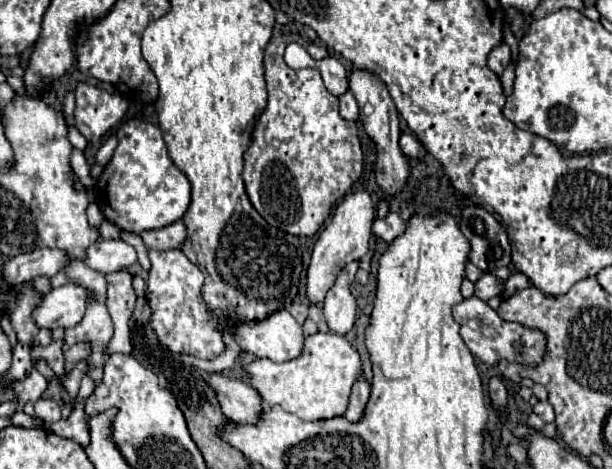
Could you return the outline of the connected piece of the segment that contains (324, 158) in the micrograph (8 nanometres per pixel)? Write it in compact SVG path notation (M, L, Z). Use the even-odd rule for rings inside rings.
M300 34L274 36L268 42L266 56L264 56L266 84L268 84L268 106L260 114L260 120L256 122L256 126L252 130L248 150L244 152L242 180L244 180L246 194L252 202L252 206L258 210L258 214L270 226L280 228L282 232L288 232L294 236L314 236L320 230L320 226L324 224L324 220L330 216L332 206L362 176L364 156L362 156L362 148L360 148L356 122L348 122L338 114L338 98L334 98L324 88L320 72L316 68L304 68L304 70L294 72L284 62L284 48L290 42L302 44L314 60L320 60L328 54L326 46L310 42L310 40L302 38Z

